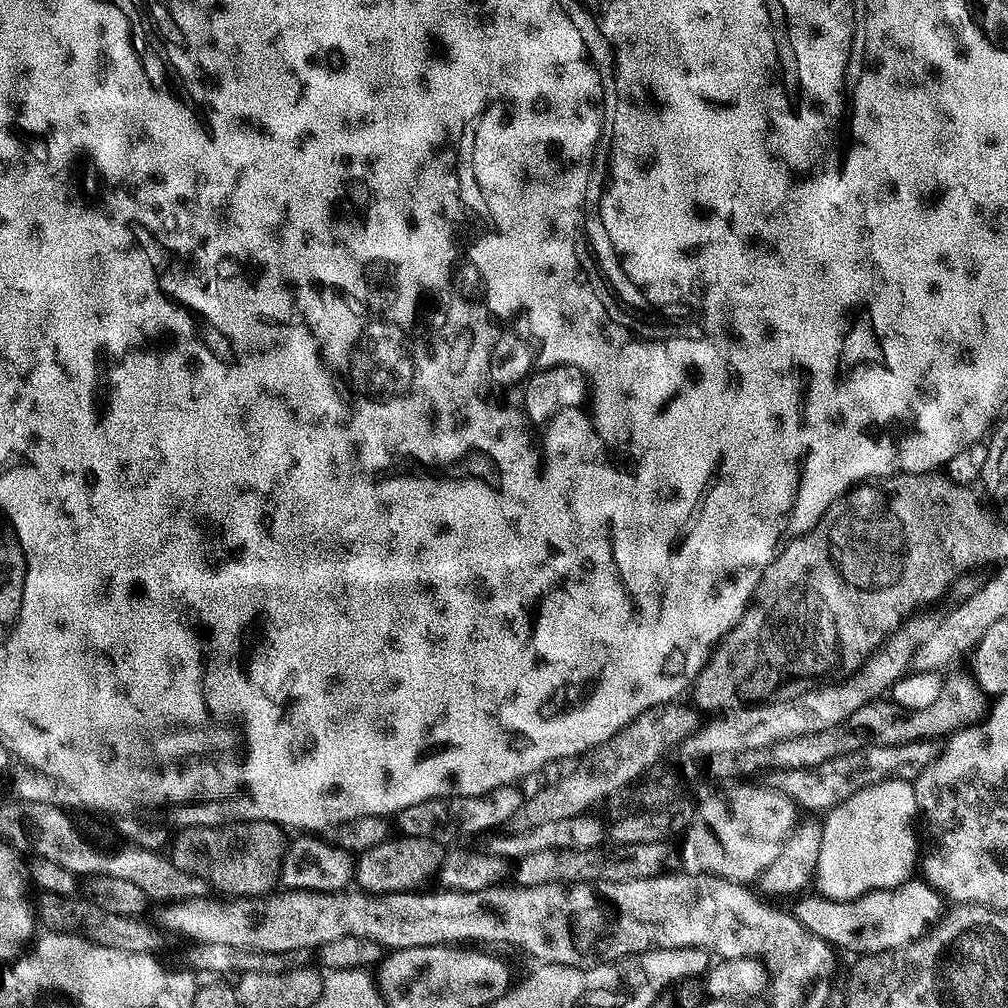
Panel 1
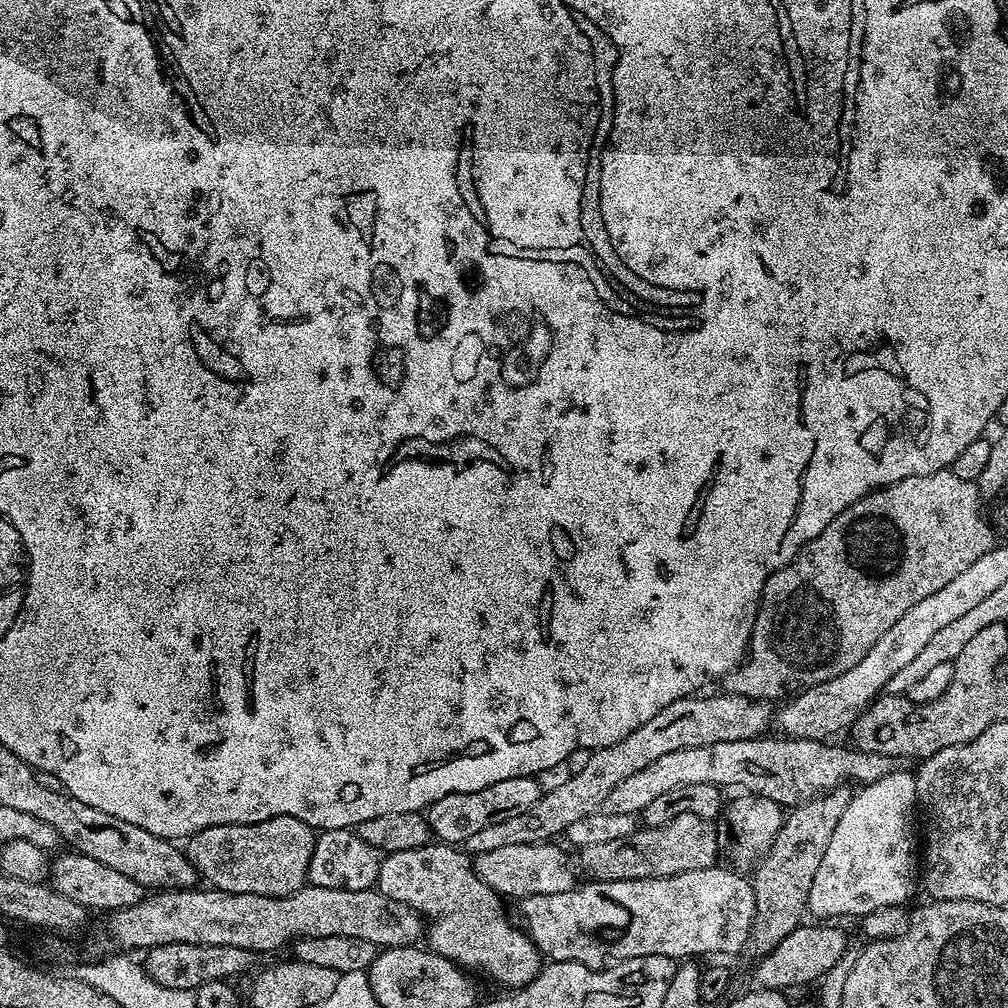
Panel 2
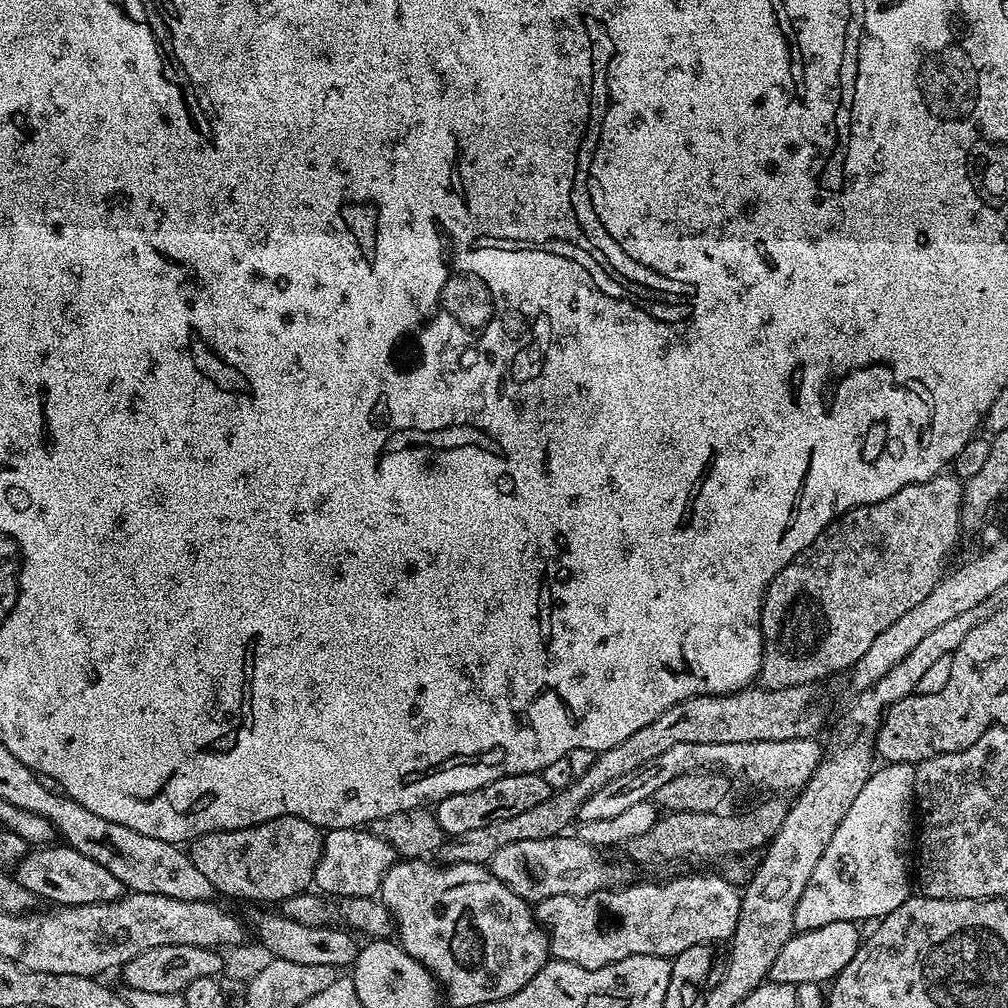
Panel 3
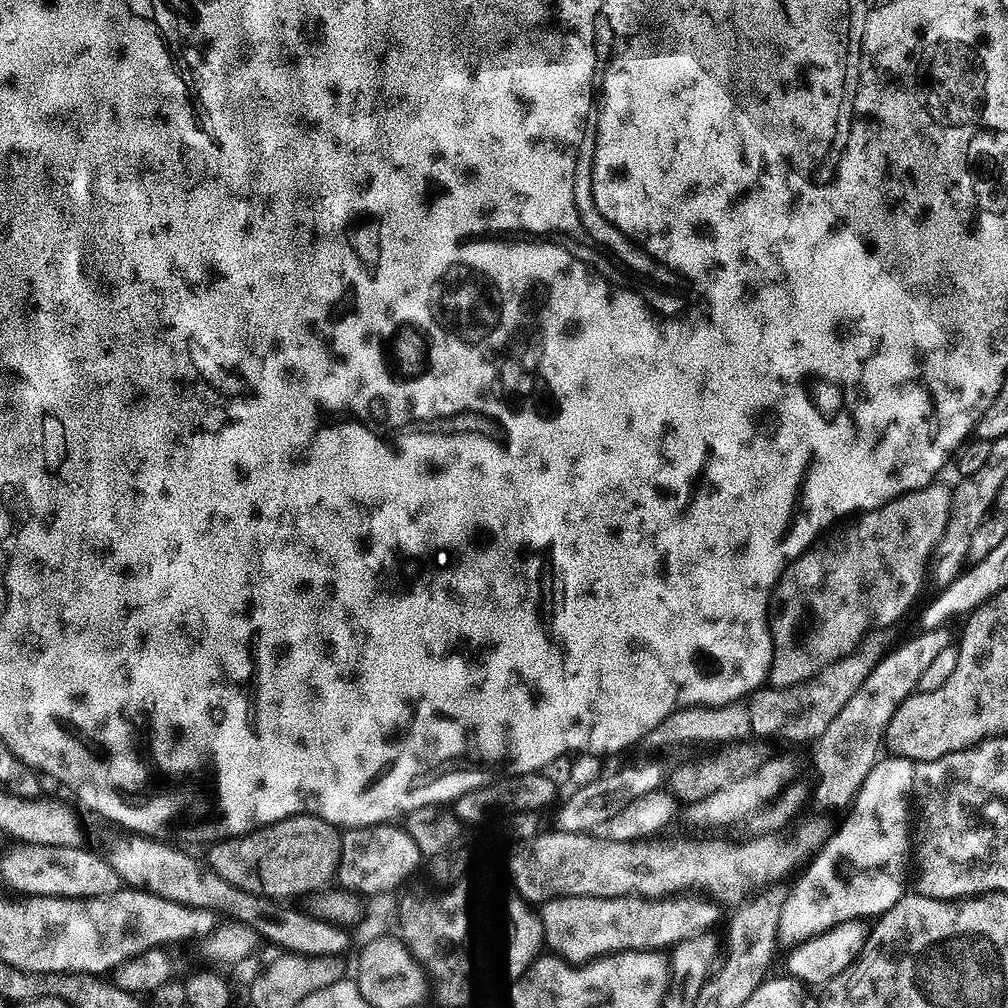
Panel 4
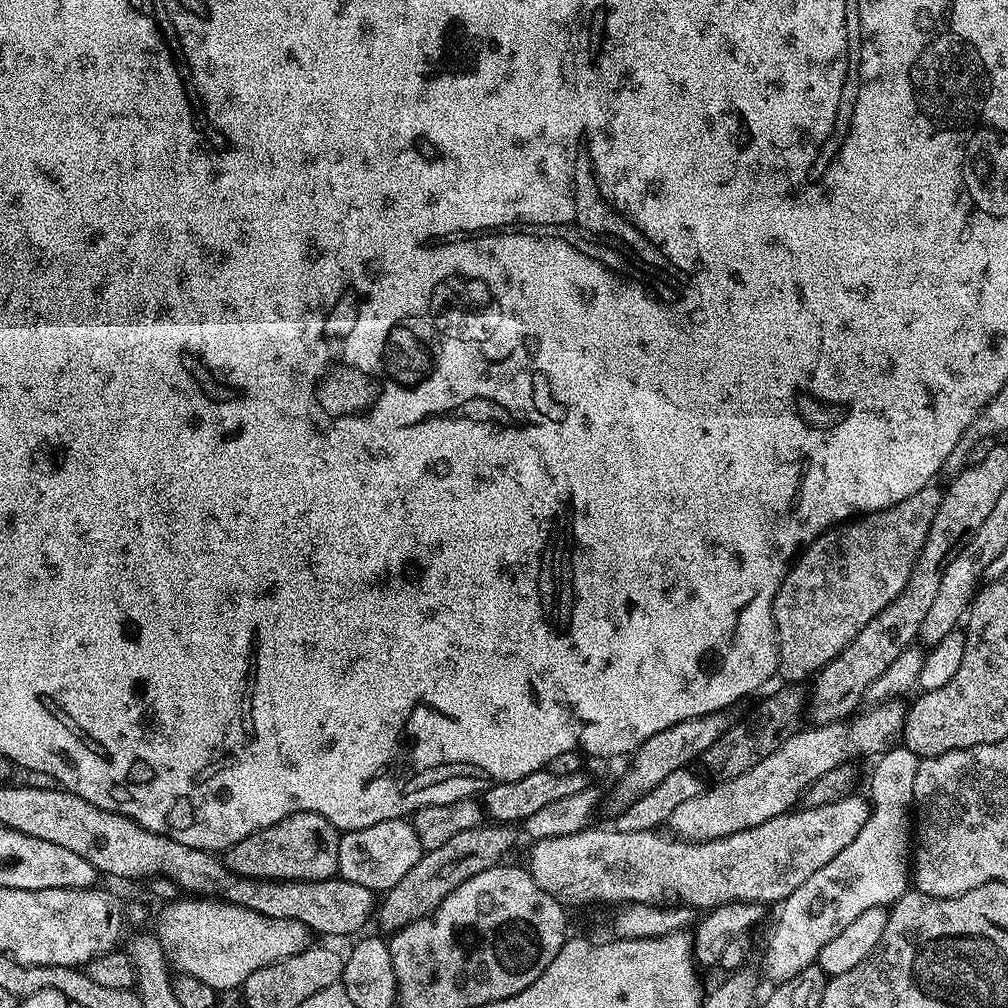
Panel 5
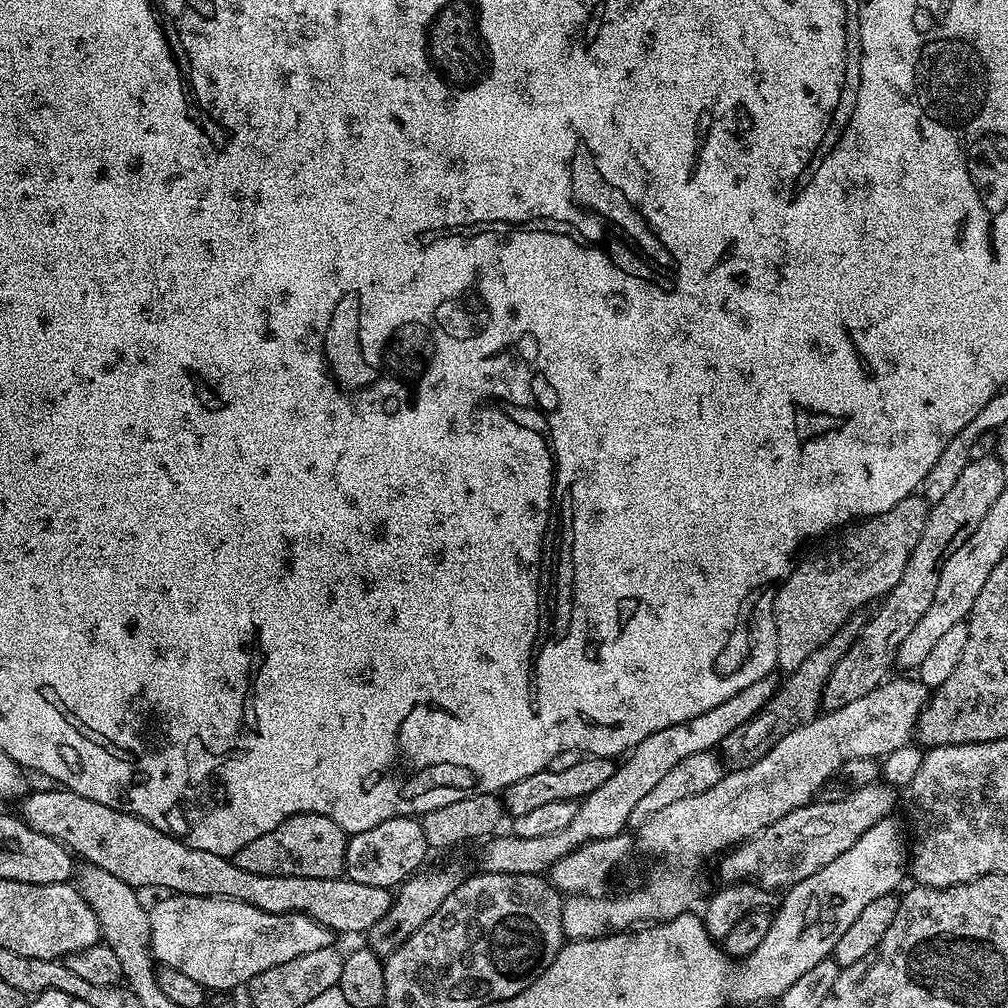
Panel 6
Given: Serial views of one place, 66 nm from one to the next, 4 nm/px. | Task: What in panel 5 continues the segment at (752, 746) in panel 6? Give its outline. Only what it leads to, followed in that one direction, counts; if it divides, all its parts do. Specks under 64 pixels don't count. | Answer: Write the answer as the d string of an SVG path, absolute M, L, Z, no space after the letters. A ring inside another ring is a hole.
M792 682L787 686L780 686L773 696L764 700L760 713L756 716L756 725L752 728L752 744L756 748L748 748L748 728L744 724L733 723L724 731L722 738L710 746L702 757L702 764L708 767L712 776L717 776L717 781L733 780L746 770L750 770L767 753L773 752L784 740L788 740L794 733L801 731L800 719L806 716L806 688L803 683Z

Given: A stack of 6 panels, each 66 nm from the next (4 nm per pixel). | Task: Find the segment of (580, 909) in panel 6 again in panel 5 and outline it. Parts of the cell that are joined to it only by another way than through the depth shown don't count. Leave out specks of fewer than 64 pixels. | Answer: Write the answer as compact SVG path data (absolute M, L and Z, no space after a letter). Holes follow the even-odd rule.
M893 698L857 711L850 722L805 727L764 755L753 768L738 774L738 778L717 783L717 788L709 787L698 798L682 802L671 816L671 831L686 840L713 840L784 815L815 780L845 763L855 752L883 754L893 747L903 737L905 711L905 701Z

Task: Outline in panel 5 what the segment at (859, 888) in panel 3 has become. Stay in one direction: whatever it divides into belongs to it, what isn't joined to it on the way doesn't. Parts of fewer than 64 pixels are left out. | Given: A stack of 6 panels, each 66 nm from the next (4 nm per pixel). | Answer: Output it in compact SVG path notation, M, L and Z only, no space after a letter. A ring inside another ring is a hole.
M893 746L879 757L880 760L872 768L872 796L870 795L870 811L866 824L858 830L858 836L842 854L830 858L818 874L806 878L794 894L783 901L780 917L772 928L772 937L768 940L768 949L764 952L764 972L772 982L794 978L802 970L813 967L820 956L822 946L830 942L830 938L842 934L858 914L871 908L891 906L909 891L910 888L910 809L913 807L914 778L918 774L921 757L915 756L910 749Z

